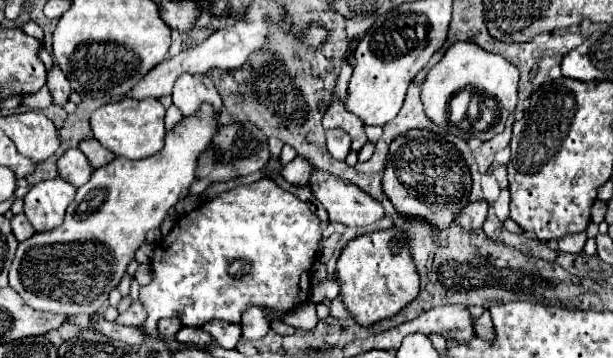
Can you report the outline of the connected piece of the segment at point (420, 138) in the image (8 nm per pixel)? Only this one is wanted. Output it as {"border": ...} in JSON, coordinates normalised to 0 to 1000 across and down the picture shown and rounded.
{"border":[[[672,358],[662,380],[649,380],[649,391],[636,402],[623,525],[643,581],[662,609],[695,615],[705,637],[728,642],[760,575],[770,497],[754,430],[737,397],[705,363]]]}

